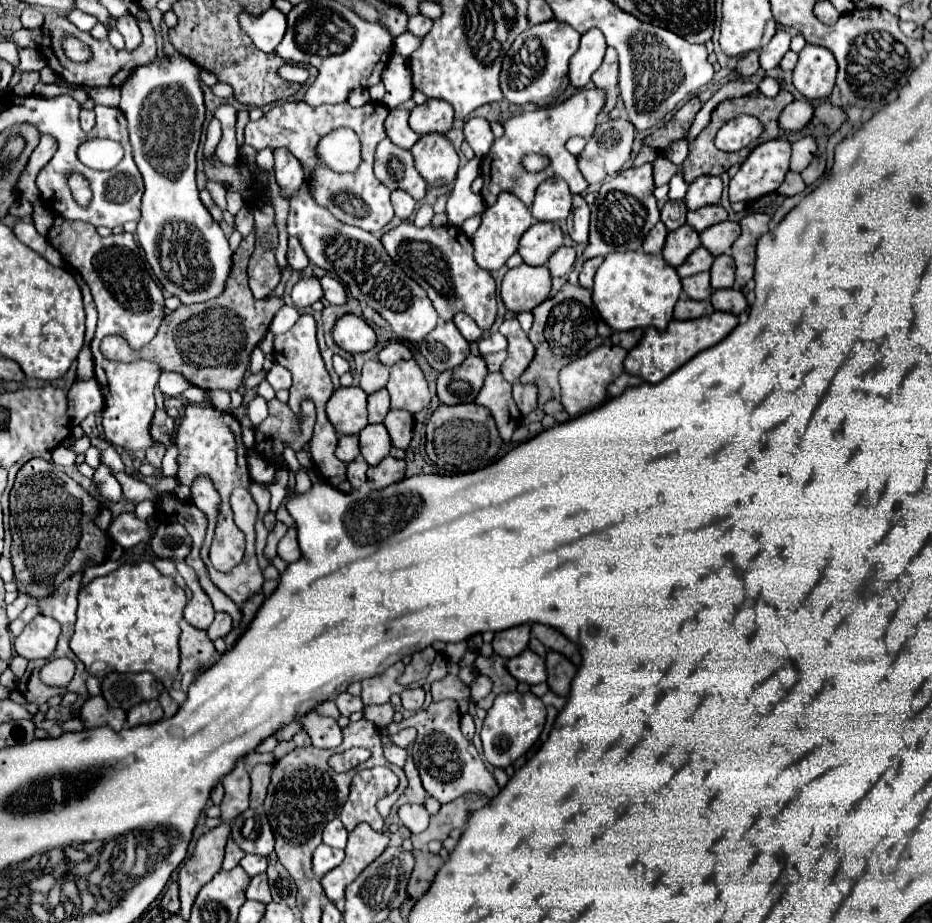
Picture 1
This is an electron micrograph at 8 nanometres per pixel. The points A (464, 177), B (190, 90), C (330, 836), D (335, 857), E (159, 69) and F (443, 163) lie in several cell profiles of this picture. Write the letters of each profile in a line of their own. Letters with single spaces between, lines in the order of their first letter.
A
B E
C
D
F

